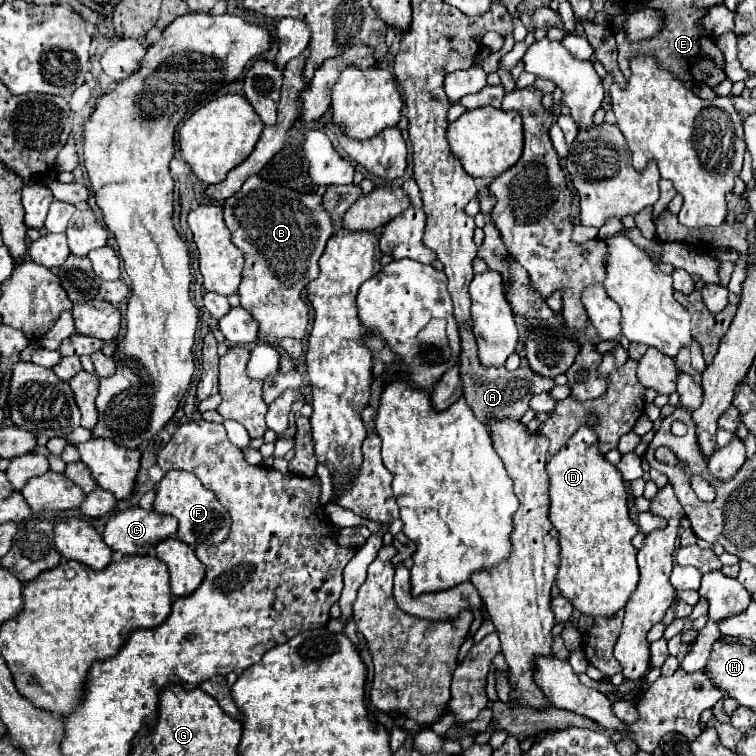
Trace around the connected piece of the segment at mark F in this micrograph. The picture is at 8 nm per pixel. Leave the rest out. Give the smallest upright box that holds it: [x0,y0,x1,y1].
[154,471,232,547]

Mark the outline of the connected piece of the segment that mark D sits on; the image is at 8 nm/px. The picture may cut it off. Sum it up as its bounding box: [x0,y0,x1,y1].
[548,427,638,617]

